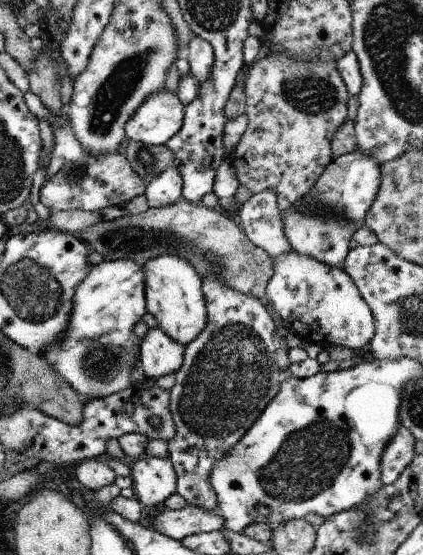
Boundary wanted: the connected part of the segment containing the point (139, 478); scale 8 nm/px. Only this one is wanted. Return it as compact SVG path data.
M140 457L130 468L130 476L133 480L132 489L137 501L142 505L143 509L157 509L161 505L167 504L168 497L171 497L176 492L179 477L176 473L176 467L169 457Z

